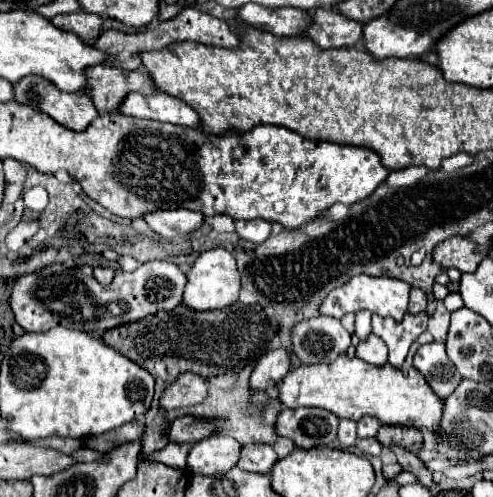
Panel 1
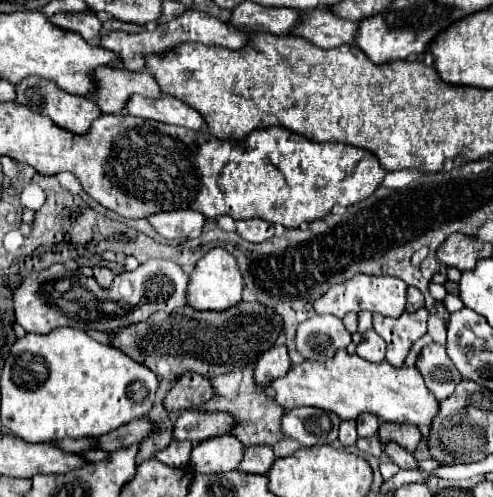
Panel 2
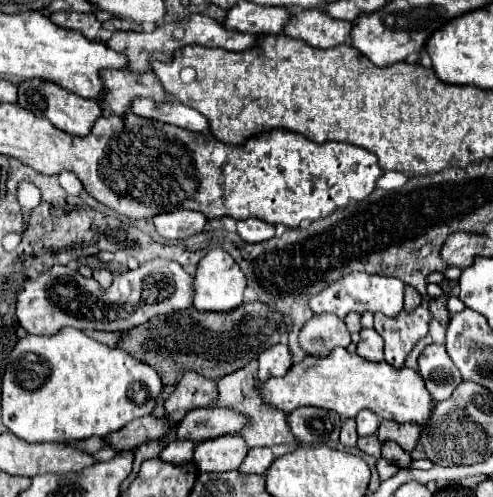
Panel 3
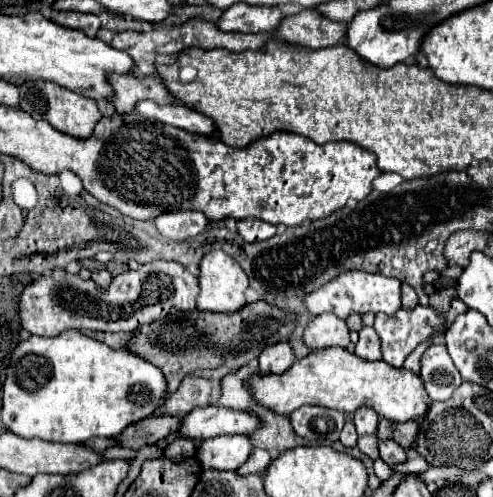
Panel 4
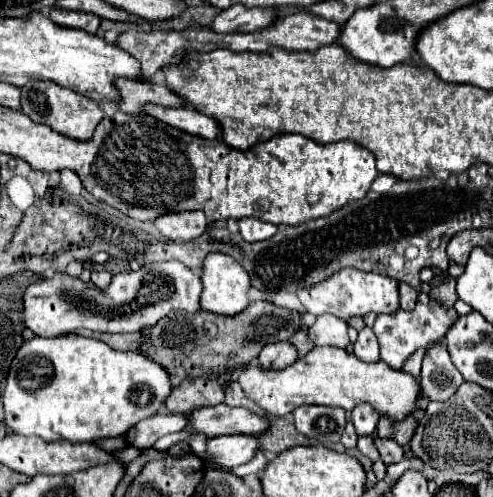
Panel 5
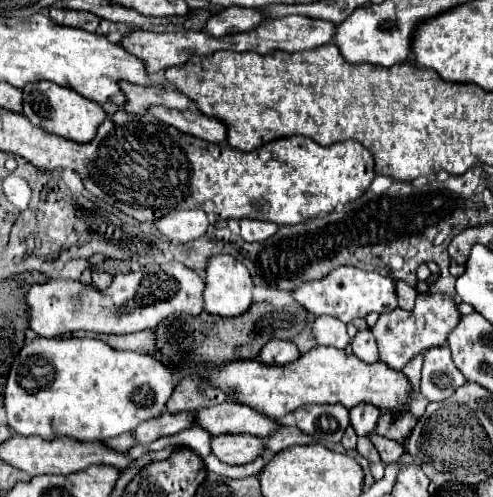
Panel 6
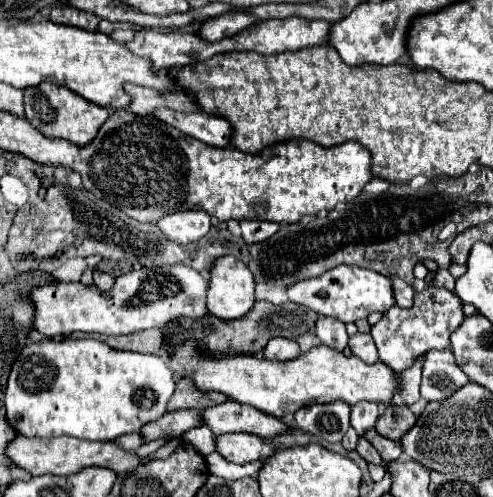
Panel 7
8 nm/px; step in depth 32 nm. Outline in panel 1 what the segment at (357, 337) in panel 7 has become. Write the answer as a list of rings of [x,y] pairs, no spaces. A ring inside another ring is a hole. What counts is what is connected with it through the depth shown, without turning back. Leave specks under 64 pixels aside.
[[[370,334],[366,340],[362,340],[356,346],[356,356],[362,358],[364,362],[370,362],[370,364],[376,364],[376,366],[388,362],[386,360],[386,344],[376,334]]]

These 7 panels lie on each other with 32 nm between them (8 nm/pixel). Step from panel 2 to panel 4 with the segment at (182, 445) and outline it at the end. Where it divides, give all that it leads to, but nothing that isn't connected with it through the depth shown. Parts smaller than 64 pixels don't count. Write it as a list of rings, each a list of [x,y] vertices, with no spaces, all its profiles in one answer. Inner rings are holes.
[[[186,438],[174,440],[174,442],[164,450],[164,456],[170,458],[170,460],[182,460],[182,458],[192,456],[192,454],[196,454],[194,444],[192,444],[192,440],[186,440]]]

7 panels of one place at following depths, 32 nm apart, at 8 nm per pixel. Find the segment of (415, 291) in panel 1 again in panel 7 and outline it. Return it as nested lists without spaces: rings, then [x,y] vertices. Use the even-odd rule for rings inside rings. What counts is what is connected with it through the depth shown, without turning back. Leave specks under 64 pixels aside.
[[[390,276],[390,282],[392,282],[392,290],[394,290],[394,298],[396,298],[396,304],[400,308],[410,308],[412,306],[412,298],[414,298],[414,290],[410,284],[406,284],[402,278],[398,276]]]

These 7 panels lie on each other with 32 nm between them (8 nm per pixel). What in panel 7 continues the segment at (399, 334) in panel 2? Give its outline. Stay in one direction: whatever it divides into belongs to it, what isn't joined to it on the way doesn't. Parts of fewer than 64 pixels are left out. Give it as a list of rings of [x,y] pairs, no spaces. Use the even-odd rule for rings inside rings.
[[[426,286],[424,292],[414,294],[414,306],[404,310],[398,306],[392,306],[384,318],[372,326],[372,338],[376,342],[380,360],[390,366],[394,372],[404,372],[410,368],[418,358],[422,358],[428,350],[444,350],[450,346],[450,334],[464,322],[464,312],[462,312],[462,300],[438,286]]]

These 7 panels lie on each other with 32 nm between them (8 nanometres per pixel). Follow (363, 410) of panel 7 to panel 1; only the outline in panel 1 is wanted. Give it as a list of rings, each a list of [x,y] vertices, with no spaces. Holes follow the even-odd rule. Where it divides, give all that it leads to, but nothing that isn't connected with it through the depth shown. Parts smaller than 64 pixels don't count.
[[[362,416],[358,422],[358,436],[360,438],[372,438],[380,430],[380,422],[372,416]]]

